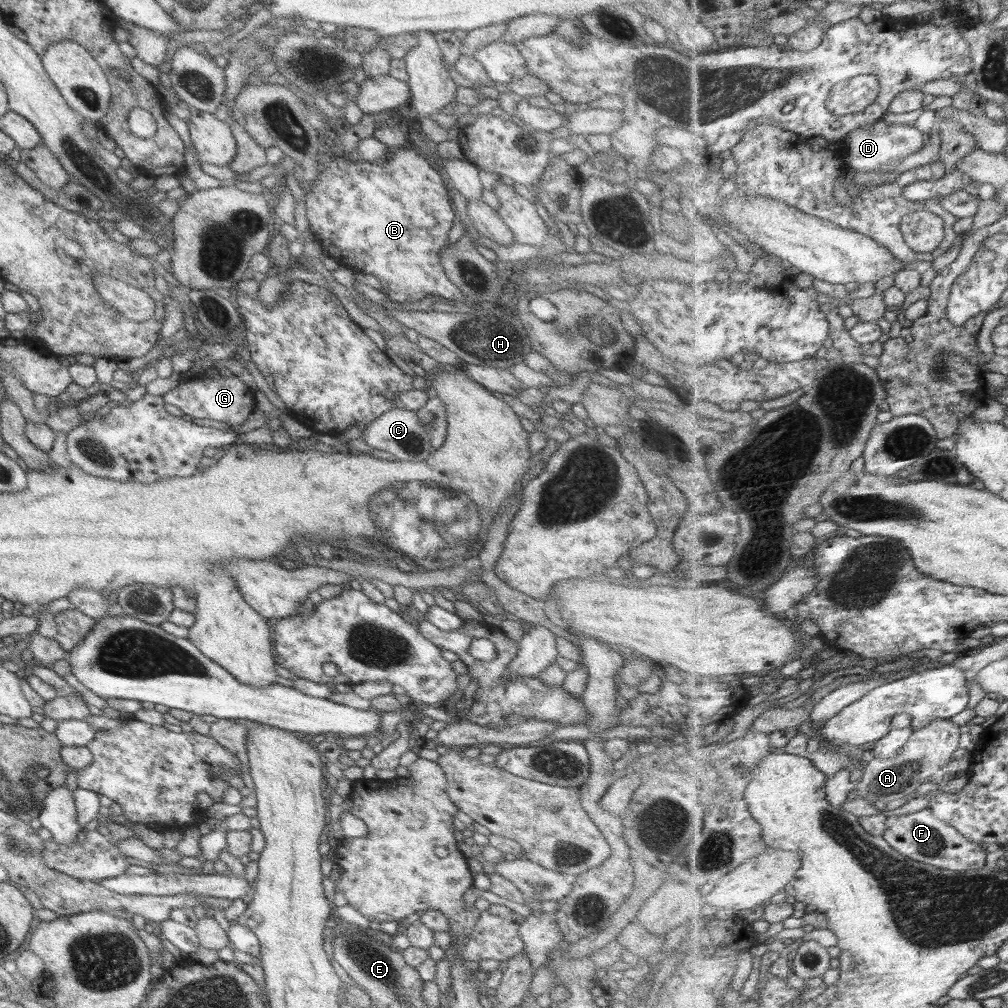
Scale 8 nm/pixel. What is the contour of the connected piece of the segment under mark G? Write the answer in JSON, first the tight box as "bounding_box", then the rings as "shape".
{"bounding_box":[160,375,255,426],"shape":[[[197,375],[194,378],[182,379],[175,388],[160,396],[165,404],[178,408],[183,415],[191,419],[209,419],[215,422],[223,422],[227,426],[239,426],[247,420],[247,416],[255,410],[254,392],[243,385],[241,380],[234,375],[223,377],[221,375],[208,379]]]}

